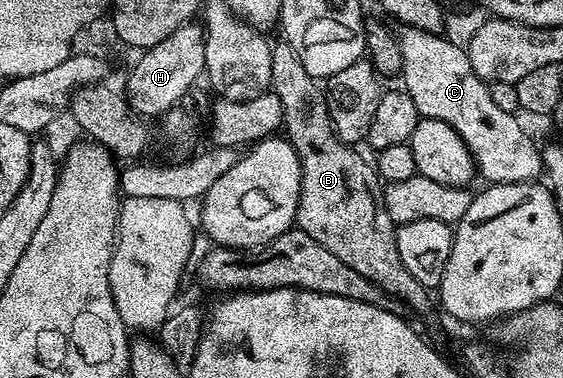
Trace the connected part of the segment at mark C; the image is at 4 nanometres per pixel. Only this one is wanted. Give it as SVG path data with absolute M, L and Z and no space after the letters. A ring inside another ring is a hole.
M403 26L398 36L403 57L401 82L413 104L417 104L419 117L441 120L465 140L480 179L488 178L491 184L536 181L543 174L540 147L535 147L516 115L493 104L490 85L473 72L466 49L450 42L447 36L426 34L413 26Z

